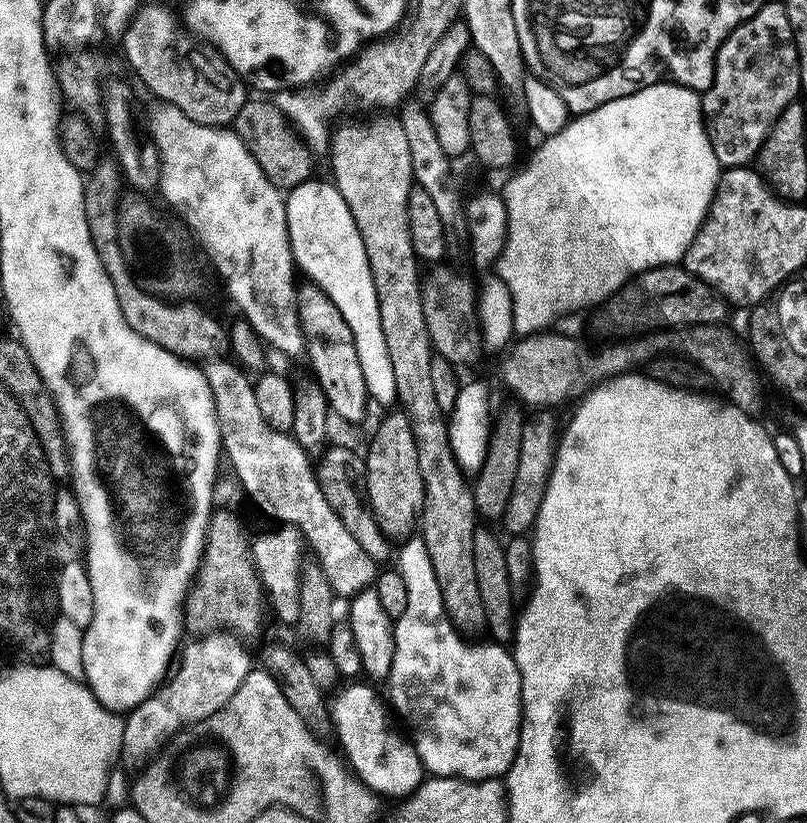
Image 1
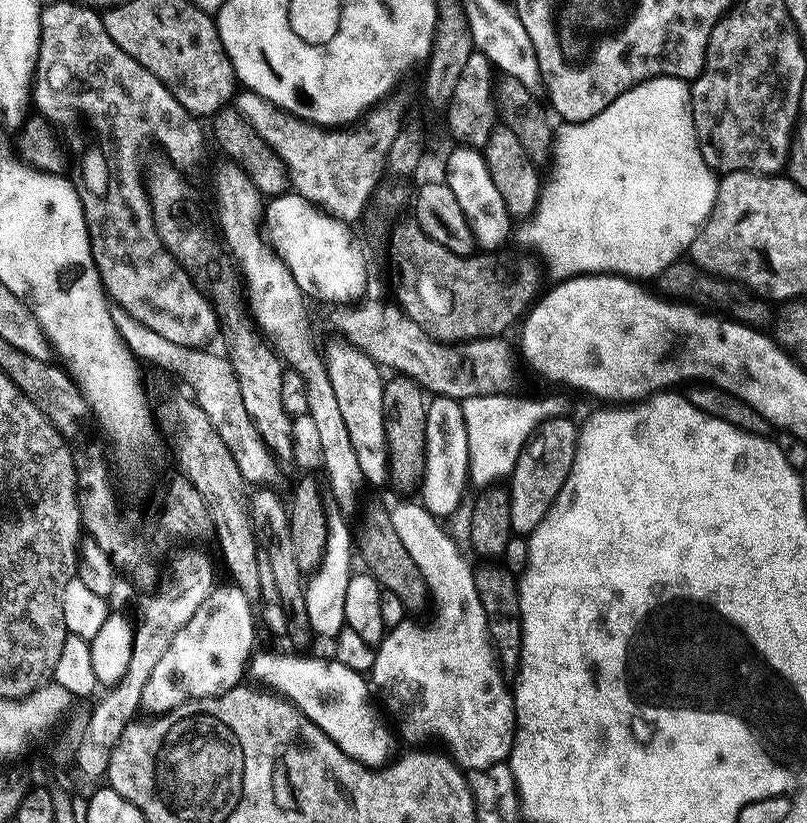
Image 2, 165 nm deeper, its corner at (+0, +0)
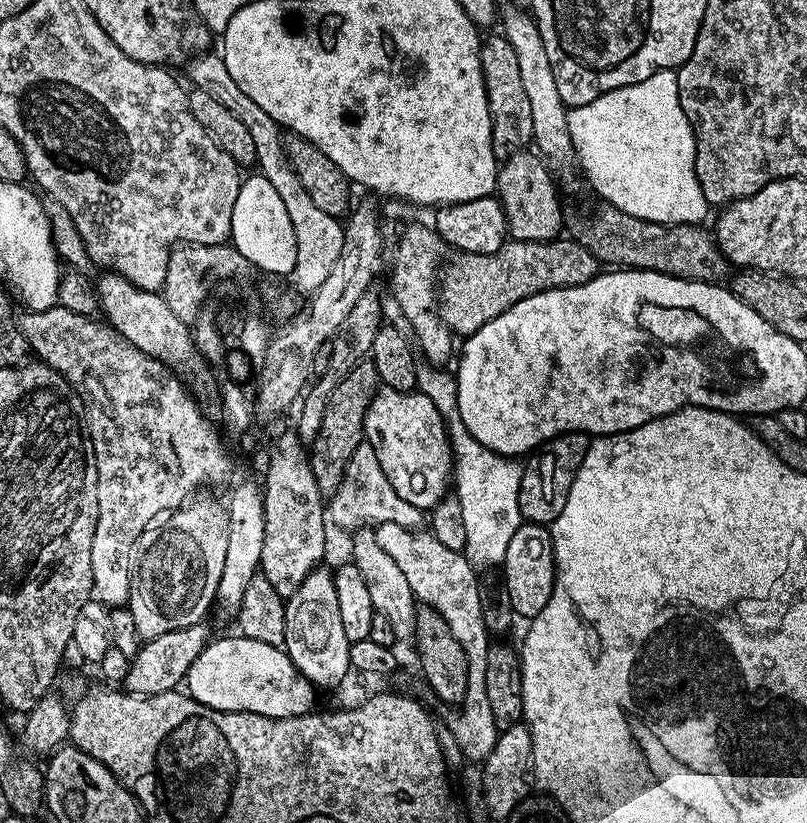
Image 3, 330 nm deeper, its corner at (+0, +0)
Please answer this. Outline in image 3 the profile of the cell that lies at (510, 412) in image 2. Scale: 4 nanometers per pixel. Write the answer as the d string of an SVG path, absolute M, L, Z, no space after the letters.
M420 360L416 363L416 388L438 406L448 429L448 439L453 453L454 494L462 509L465 523L466 546L463 553L477 572L489 571L503 565L510 539L524 521L518 506L524 464L515 457L498 455L486 449L473 436L465 433L464 423L458 414L457 386L451 371Z

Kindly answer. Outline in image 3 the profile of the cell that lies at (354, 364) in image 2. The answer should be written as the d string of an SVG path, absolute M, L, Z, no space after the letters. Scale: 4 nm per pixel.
M380 386L365 410L364 418L364 439L368 445L374 450L374 454L378 454L378 466L382 466L382 474L386 474L386 478L390 482L390 486L394 486L394 490L398 494L398 498L402 498L406 502L410 502L410 506L421 510L431 510L445 499L450 492L450 481L453 479L453 453L452 446L448 439L448 429L445 427L444 419L438 414L438 406L434 406L434 402L430 402L430 398L426 398L426 394L422 394L419 390L411 392L395 392L392 388Z

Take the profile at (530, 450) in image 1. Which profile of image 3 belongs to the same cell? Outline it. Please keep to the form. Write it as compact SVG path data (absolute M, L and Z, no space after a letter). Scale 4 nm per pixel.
M564 432L540 445L527 457L521 489L518 492L518 506L521 508L521 518L524 522L550 526L556 521L558 514L562 514L562 506L566 506L570 486L582 466L582 458L586 458L589 443L589 433Z

